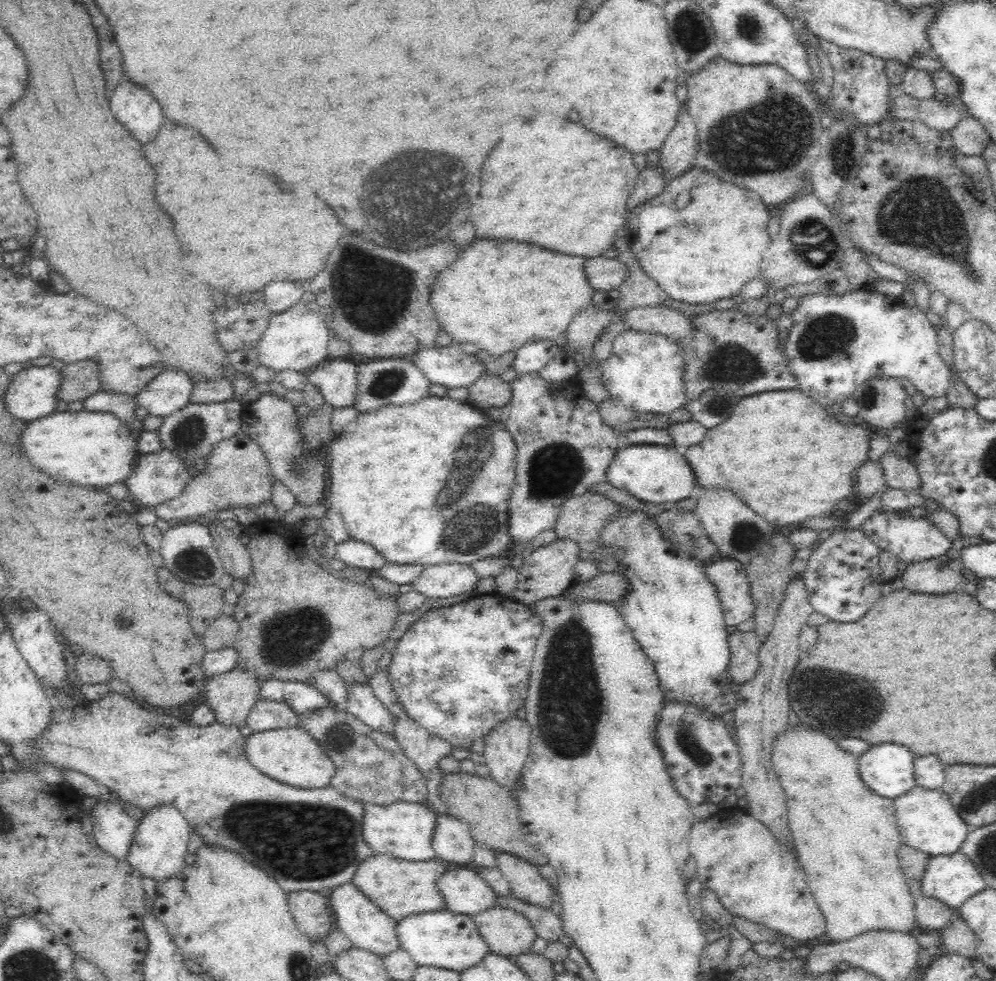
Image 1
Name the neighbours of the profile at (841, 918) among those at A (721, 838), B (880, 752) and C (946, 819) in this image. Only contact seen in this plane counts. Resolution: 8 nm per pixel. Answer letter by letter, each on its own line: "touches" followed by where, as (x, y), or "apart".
A: touches (811, 890)
B: touches (867, 786)
C: touches (896, 821)

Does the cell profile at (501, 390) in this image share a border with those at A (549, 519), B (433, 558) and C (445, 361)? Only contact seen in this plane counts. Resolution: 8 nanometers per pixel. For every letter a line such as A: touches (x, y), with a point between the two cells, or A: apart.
A: touches (510, 396)
B: touches (473, 405)
C: touches (474, 380)

